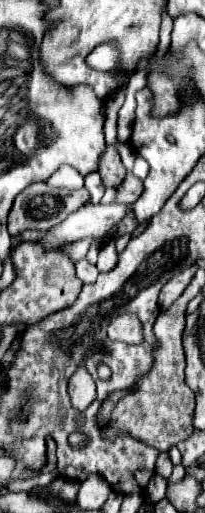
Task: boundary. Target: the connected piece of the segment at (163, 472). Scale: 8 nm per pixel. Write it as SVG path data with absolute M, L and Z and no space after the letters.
M159 454L159 458L157 458L157 472L159 472L159 476L163 476L163 478L169 478L171 476L171 468L173 468L173 464L171 464L171 458L169 458L169 454Z

